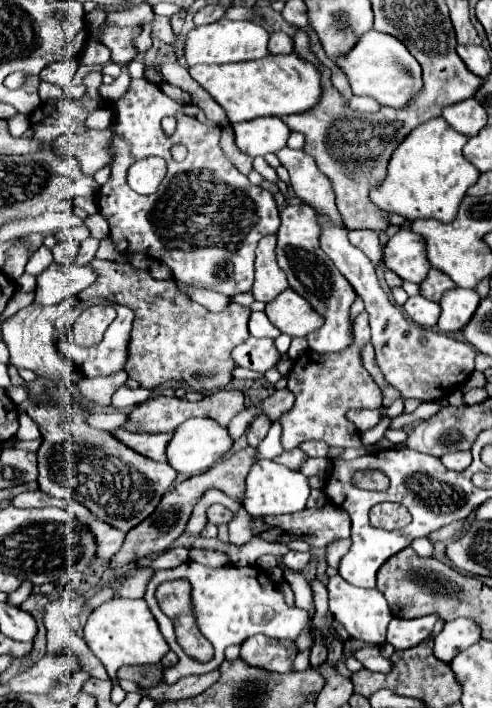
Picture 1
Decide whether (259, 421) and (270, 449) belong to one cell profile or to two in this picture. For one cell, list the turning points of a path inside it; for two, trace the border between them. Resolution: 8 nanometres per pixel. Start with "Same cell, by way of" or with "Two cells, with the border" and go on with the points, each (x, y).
Two cells, with the border (256, 449), (264, 441), (264, 438), (266, 438), (266, 436), (268, 435), (268, 430), (270, 430), (271, 426), (271, 421)

